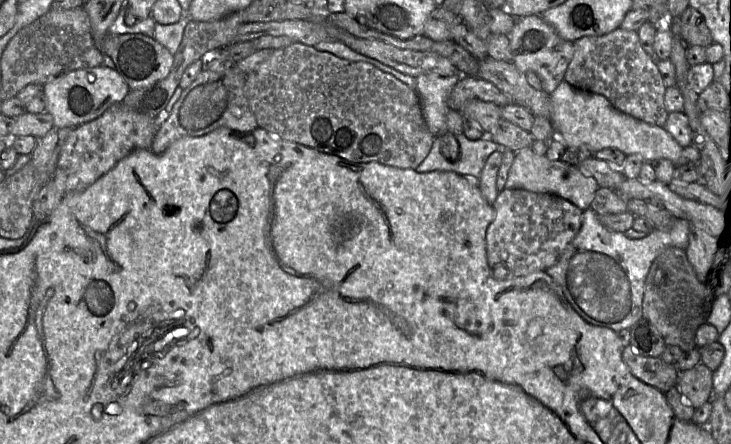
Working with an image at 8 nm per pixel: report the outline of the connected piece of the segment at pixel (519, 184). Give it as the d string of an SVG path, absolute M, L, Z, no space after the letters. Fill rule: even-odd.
M524 147L515 152L505 188L523 188L534 192L557 195L564 198L583 211L591 206L599 185L596 179L587 171L582 171L578 165L558 160L550 160L545 155L536 154L531 147Z

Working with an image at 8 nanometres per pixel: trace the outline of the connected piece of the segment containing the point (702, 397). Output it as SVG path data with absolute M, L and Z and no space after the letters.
M701 362L692 369L681 372L676 387L698 409L715 397L713 371Z

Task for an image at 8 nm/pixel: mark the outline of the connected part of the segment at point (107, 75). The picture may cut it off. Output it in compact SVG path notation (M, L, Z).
M103 65L72 70L59 75L43 86L46 111L53 117L55 128L75 128L101 116L112 105L120 103L130 91L123 77Z

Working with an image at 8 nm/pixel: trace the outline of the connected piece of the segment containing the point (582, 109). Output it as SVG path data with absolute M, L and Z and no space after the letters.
M562 80L550 93L551 116L555 133L565 146L587 147L596 152L602 148L614 147L624 154L637 154L643 159L669 159L672 162L681 158L683 147L664 129L652 125L616 109L603 95L572 86Z

